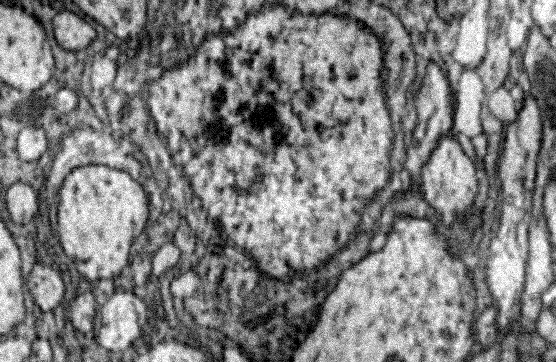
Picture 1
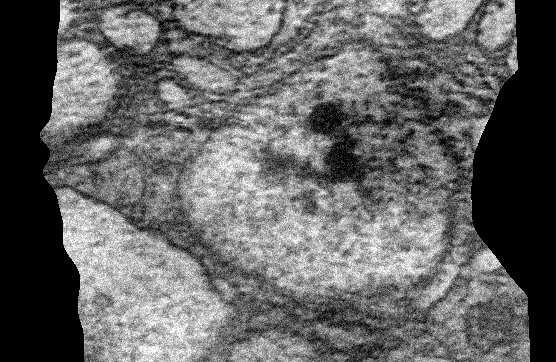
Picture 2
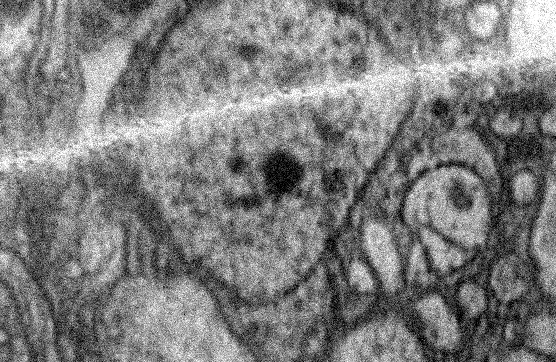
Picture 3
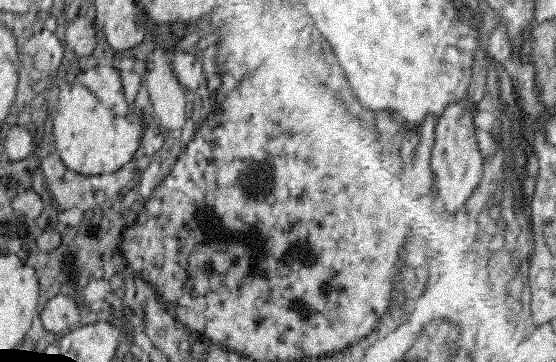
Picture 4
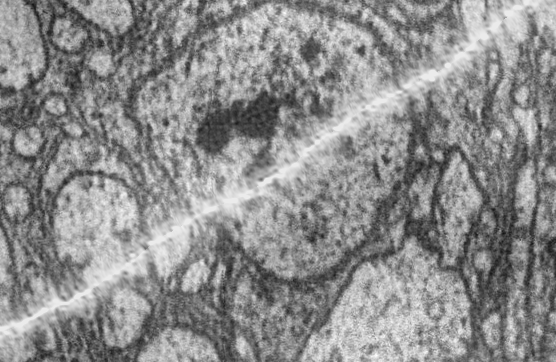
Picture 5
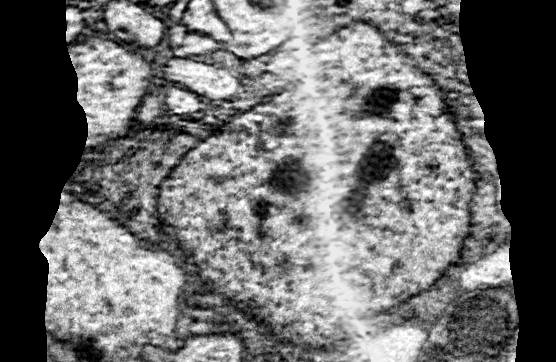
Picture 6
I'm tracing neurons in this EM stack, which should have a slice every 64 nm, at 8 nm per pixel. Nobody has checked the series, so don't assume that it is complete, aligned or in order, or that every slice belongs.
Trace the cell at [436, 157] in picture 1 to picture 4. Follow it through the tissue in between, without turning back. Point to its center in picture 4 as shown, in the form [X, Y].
[456, 156]

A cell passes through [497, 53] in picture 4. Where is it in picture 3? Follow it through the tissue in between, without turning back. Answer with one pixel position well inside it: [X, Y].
[68, 352]

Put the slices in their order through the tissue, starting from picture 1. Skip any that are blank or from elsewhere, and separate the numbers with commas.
1, 2, 5, 4, 3, 6

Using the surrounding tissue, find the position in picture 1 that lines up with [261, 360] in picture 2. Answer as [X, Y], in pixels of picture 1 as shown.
[456, 206]

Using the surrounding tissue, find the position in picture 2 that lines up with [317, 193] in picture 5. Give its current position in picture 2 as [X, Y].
[262, 215]

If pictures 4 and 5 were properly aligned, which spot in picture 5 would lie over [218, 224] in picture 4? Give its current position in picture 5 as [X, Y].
[221, 131]

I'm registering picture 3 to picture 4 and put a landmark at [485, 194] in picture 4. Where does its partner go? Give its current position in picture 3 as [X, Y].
[67, 196]

